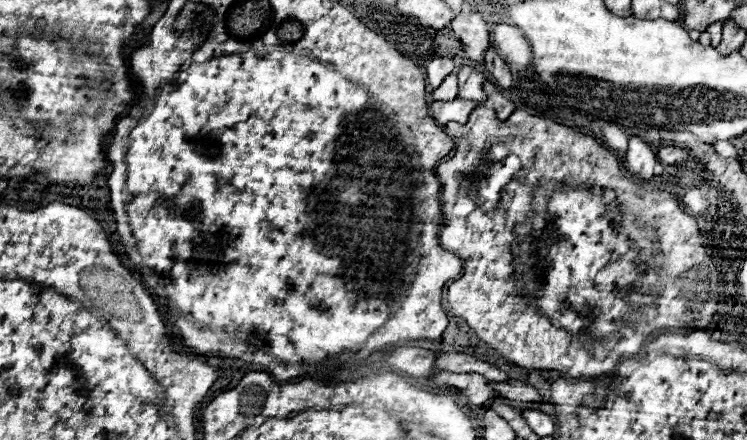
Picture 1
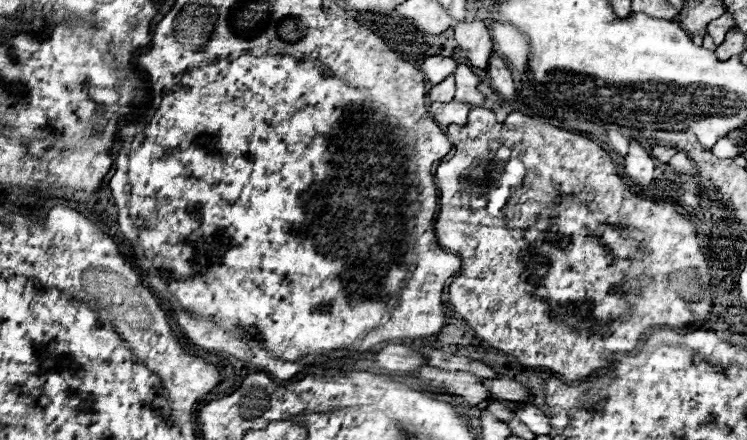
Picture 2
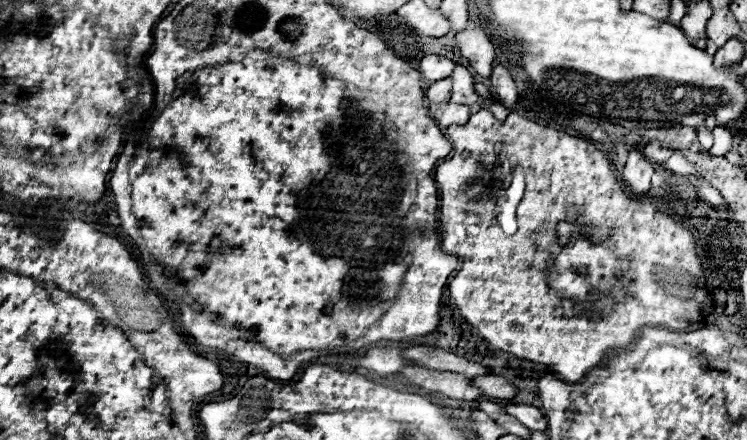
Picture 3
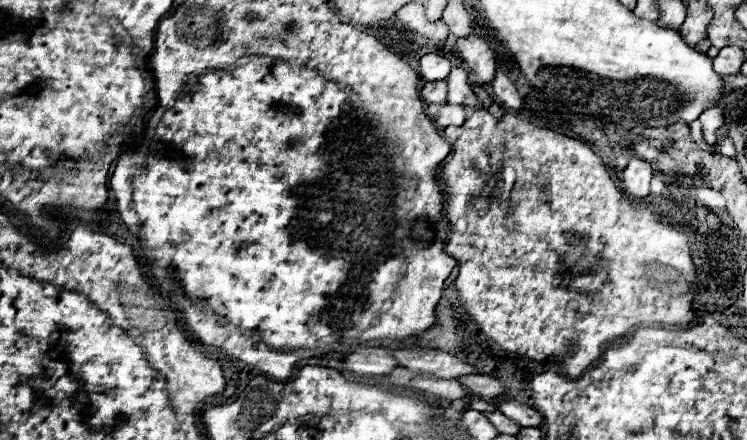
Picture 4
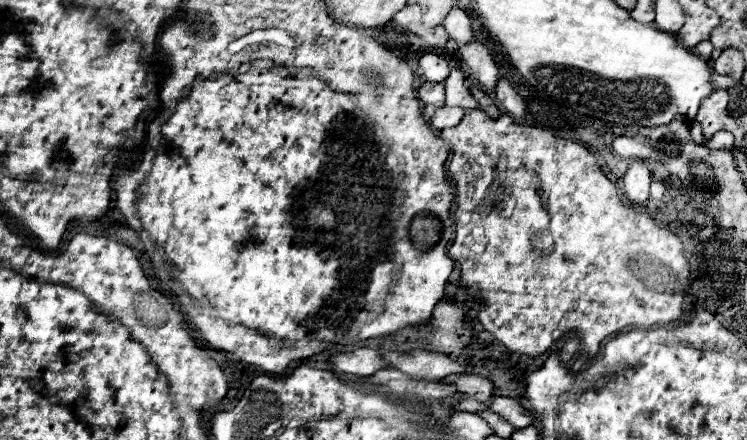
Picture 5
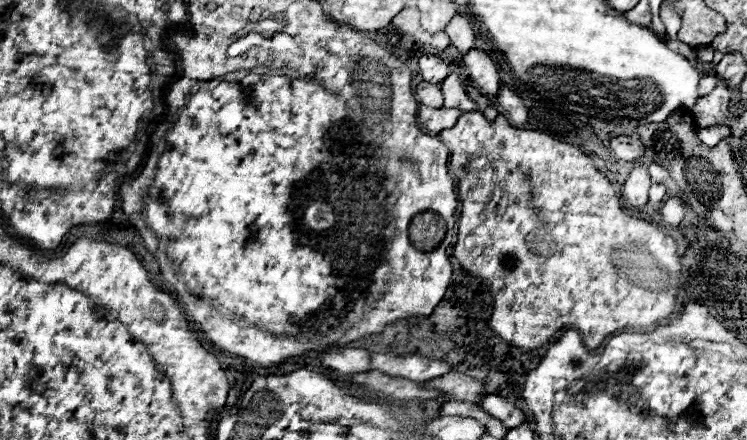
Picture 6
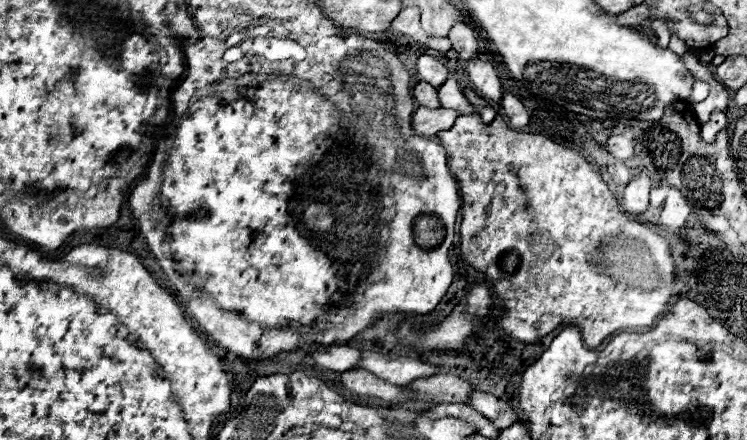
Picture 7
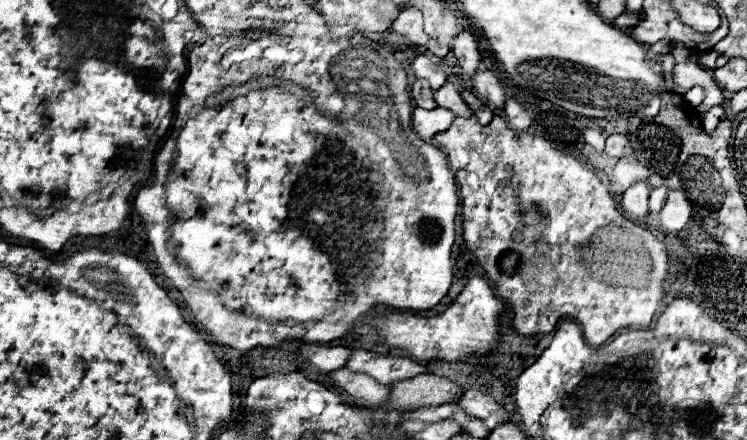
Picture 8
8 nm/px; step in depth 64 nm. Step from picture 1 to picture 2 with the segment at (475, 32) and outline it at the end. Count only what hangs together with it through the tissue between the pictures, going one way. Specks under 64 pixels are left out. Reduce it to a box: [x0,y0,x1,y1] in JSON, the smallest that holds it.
[454,20,492,72]

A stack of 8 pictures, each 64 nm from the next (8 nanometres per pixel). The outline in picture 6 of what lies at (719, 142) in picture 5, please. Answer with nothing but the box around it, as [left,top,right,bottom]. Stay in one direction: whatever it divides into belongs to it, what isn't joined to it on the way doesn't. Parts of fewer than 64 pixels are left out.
[698,124,730,146]

